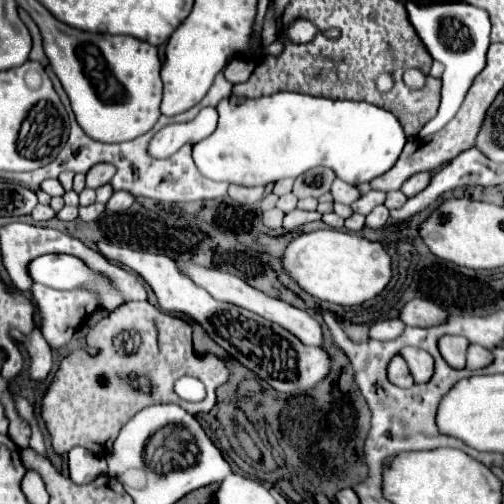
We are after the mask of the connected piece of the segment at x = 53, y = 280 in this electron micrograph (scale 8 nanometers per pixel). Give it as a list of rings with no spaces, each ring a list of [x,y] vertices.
[[[45,254],[29,264],[29,276],[33,282],[45,284],[57,290],[91,288],[97,290],[105,310],[115,310],[123,304],[121,296],[109,288],[105,278],[91,272],[81,260],[69,254]]]

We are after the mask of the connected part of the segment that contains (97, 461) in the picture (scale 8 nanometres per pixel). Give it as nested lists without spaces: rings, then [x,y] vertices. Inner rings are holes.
[[[77,446],[69,452],[69,472],[75,484],[87,484],[99,476],[105,476],[107,464],[103,458],[97,458],[89,450]]]

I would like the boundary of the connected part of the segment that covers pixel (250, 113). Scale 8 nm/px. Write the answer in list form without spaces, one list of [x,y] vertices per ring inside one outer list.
[[[277,92],[261,96],[259,100],[223,98],[217,108],[207,106],[191,122],[175,122],[161,128],[151,138],[151,156],[167,158],[183,144],[193,142],[193,160],[199,172],[209,180],[243,186],[267,186],[283,178],[297,178],[311,168],[323,166],[331,168],[343,182],[357,186],[391,170],[407,142],[397,118],[391,112],[367,102]]]

